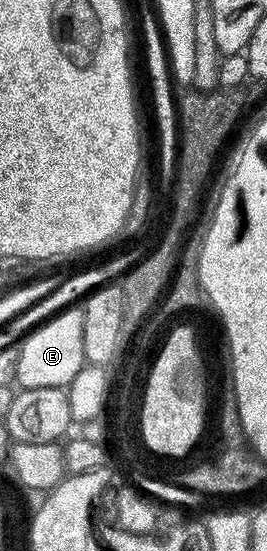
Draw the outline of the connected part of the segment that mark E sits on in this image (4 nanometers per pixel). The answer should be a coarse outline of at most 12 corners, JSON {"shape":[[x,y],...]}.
{"shape":[[82,309],[21,341],[22,388],[66,388],[86,364]]}

